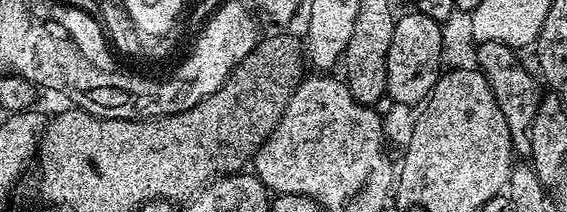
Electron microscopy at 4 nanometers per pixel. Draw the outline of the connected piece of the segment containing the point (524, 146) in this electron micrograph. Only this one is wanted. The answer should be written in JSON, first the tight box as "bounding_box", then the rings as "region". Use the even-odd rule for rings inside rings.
{"bounding_box":[476,43,543,157],"region":[[[482,43],[476,50],[476,66],[485,74],[487,85],[491,85],[491,93],[495,93],[495,101],[499,101],[499,109],[503,109],[503,117],[507,117],[507,125],[513,134],[513,150],[518,156],[528,157],[531,153],[531,128],[535,125],[535,113],[539,113],[543,94],[542,84],[536,74],[533,76],[517,60],[518,52],[505,43]]]}

